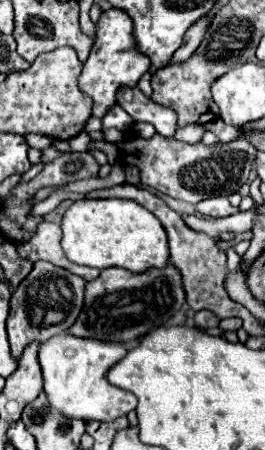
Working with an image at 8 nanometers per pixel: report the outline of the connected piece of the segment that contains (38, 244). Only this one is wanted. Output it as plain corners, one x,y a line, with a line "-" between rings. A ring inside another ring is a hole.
40,223
38,225
38,231
32,235
30,241
26,243
18,243
18,253
22,257
28,257
30,261
50,261
78,277
82,277
84,281
92,281
100,275
98,269
92,269
92,267
84,267
84,265
76,265
72,261
66,259
62,247
60,247
60,225
54,225
54,223

